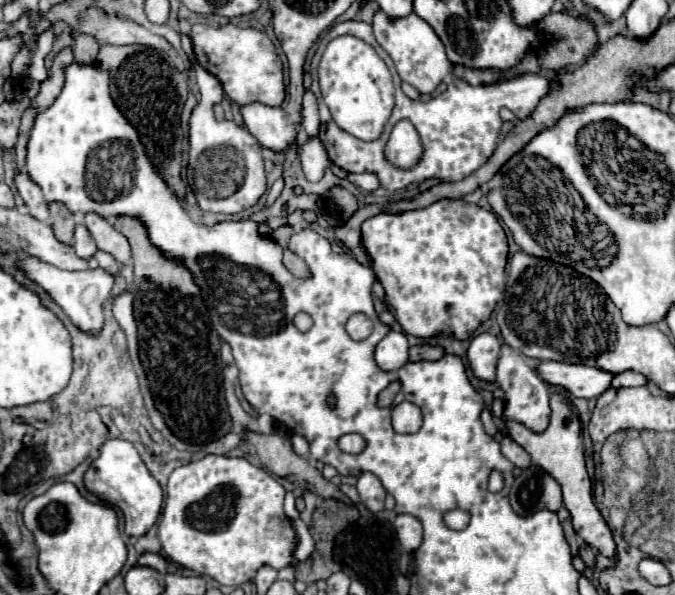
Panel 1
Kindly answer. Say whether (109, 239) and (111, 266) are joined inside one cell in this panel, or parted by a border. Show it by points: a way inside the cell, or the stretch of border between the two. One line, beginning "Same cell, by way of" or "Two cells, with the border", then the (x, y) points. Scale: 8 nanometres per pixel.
Two cells, with the border (99, 250), (105, 251), (106, 253), (112, 255), (112, 257), (114, 257), (114, 259), (116, 259), (116, 261), (119, 264), (121, 264), (123, 268)

